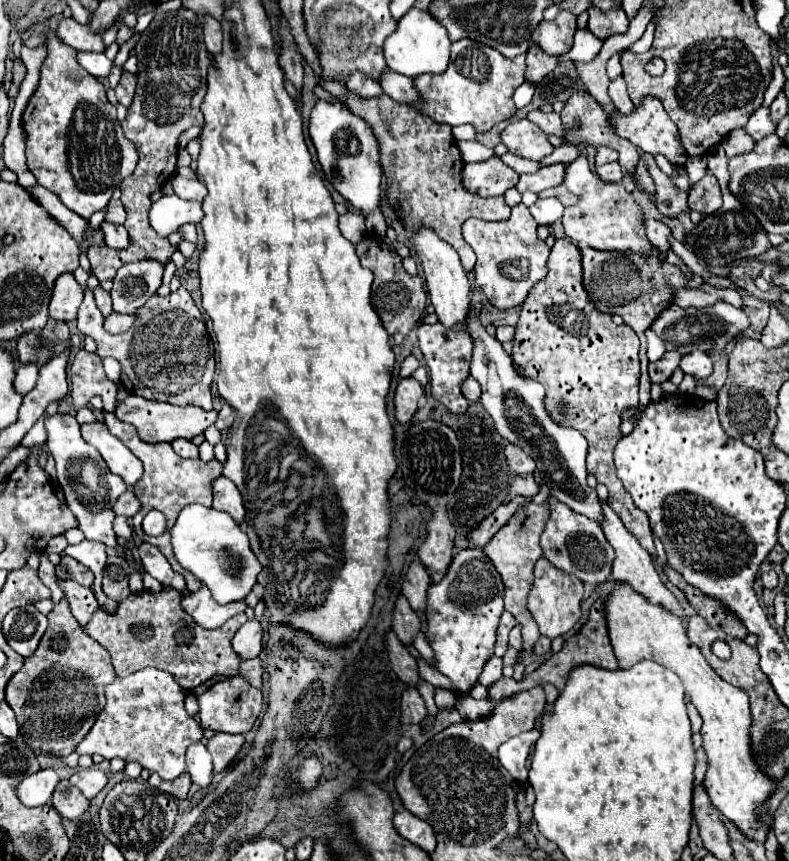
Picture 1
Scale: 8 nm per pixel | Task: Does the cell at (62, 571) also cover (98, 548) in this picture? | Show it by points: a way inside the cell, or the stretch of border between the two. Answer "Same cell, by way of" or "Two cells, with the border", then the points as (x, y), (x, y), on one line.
Two cells, with the border (65, 555), (75, 558), (80, 564), (83, 564), (92, 571), (92, 574), (94, 574), (92, 587)

